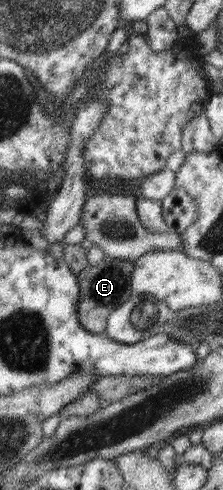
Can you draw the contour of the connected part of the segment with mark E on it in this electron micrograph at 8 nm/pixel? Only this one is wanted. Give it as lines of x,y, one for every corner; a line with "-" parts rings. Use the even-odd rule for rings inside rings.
105,257
97,266
87,265
76,274
80,288
78,299
78,321
85,330
103,334
110,312
127,302
132,296
131,279
133,261

